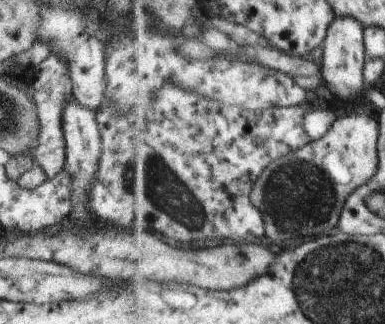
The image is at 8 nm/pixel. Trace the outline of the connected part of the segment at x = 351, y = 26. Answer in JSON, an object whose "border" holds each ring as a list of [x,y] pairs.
{"border":[[[336,18],[329,27],[322,59],[322,79],[330,92],[343,101],[356,101],[369,88],[365,80],[365,65],[368,59],[365,46],[365,27],[354,18]]]}

